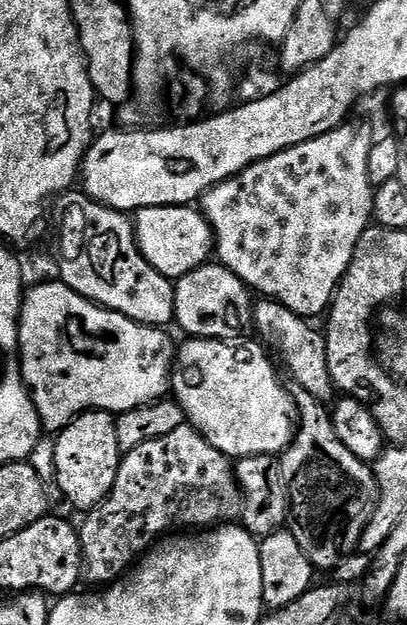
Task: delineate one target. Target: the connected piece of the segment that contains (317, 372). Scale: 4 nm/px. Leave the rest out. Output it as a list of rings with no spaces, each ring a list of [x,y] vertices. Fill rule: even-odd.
[[[262,297],[253,307],[253,330],[256,337],[266,347],[277,349],[276,357],[281,357],[280,365],[289,369],[289,374],[296,385],[302,386],[311,396],[315,396],[323,403],[334,401],[335,387],[331,380],[331,368],[327,368],[327,344],[325,335],[317,330],[308,318],[301,318],[291,308],[282,302],[275,302],[272,298]],[[334,394],[334,396],[333,396]]]

